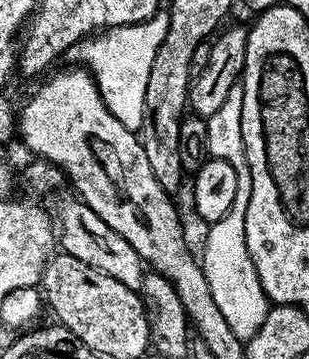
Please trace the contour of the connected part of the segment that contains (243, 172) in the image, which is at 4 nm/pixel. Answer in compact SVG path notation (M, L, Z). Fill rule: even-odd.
M241 83L228 90L228 98L216 114L208 117L208 138L210 139L209 155L216 160L226 160L228 166L236 170L236 198L232 202L232 210L220 218L220 222L209 225L206 236L206 249L200 252L202 273L212 286L212 298L216 298L216 306L220 306L220 314L232 326L232 334L243 342L255 336L266 320L266 313L272 305L267 300L260 286L260 278L256 274L256 266L248 254L246 235L244 234L244 218L248 198L252 194L252 174L246 157L244 134L242 133L242 111L244 110L244 90Z

